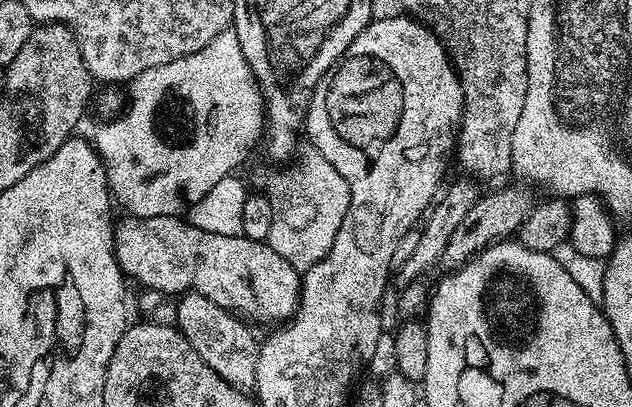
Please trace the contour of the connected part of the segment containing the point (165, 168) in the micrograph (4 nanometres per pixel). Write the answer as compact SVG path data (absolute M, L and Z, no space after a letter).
M232 30L216 34L216 38L212 38L212 42L208 42L208 46L204 46L204 50L196 50L196 54L188 54L184 58L176 58L164 66L156 66L152 70L144 70L144 74L140 74L134 80L129 81L129 88L130 105L127 106L126 113L124 113L124 108L124 111L117 118L106 118L110 120L96 125L88 133L90 143L98 151L98 156L106 168L106 177L110 183L111 197L117 203L119 200L127 208L125 211L129 215L139 216L140 218L182 216L193 204L200 202L200 198L204 198L204 194L208 194L208 190L212 190L212 186L216 186L216 182L220 182L220 178L228 178L235 175L239 171L238 167L249 158L250 151L257 144L259 147L260 141L263 139L264 129L267 125L266 101L262 99L262 87L258 85L257 78L254 77L252 70L248 66L248 62L242 56L240 42Z

